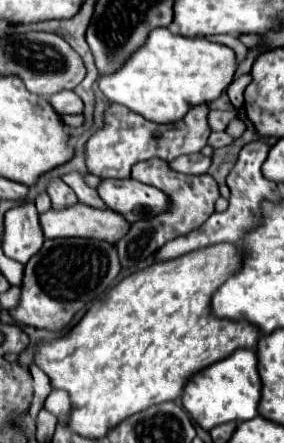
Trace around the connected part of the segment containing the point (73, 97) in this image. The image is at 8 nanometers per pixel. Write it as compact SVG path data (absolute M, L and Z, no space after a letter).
M60 91L50 97L50 105L56 109L58 115L76 115L84 111L82 99L74 91Z

